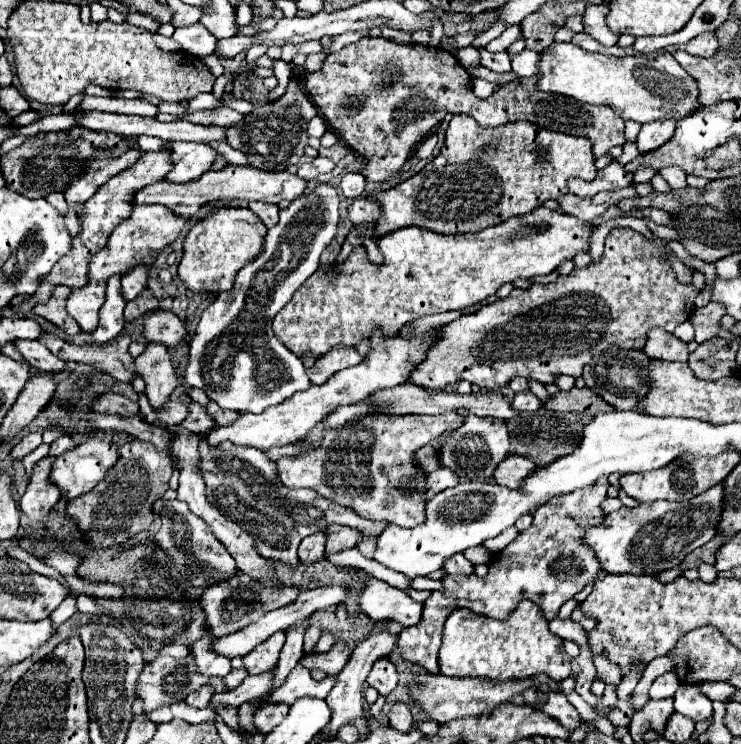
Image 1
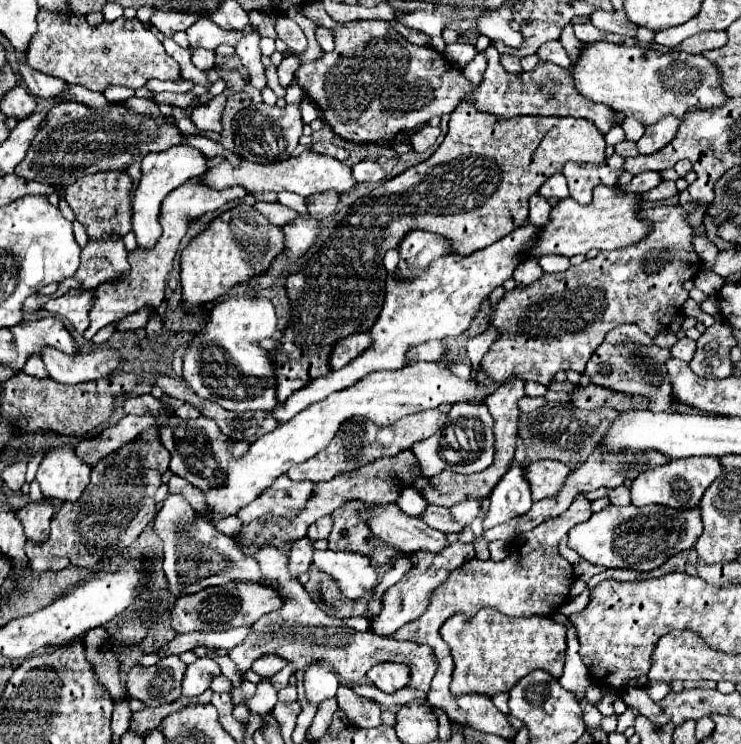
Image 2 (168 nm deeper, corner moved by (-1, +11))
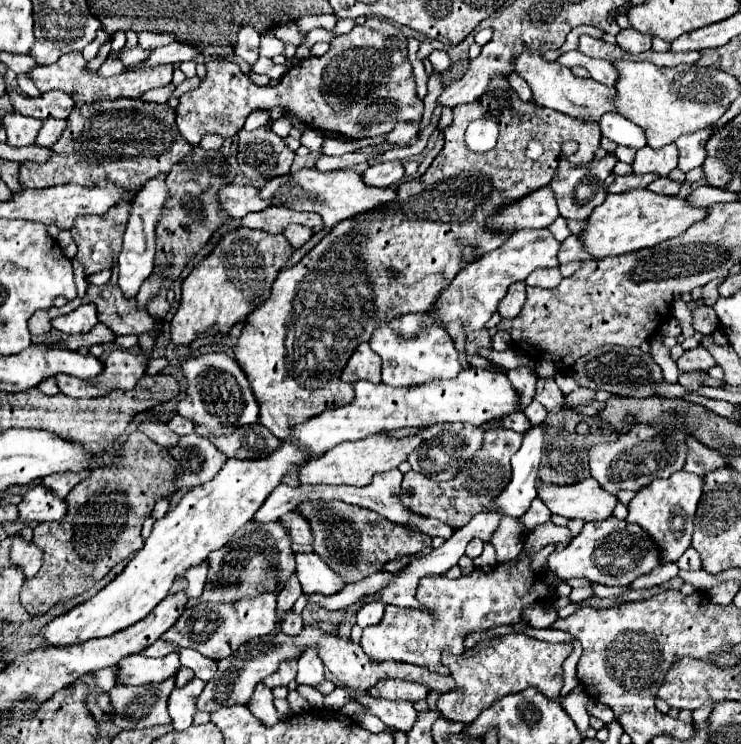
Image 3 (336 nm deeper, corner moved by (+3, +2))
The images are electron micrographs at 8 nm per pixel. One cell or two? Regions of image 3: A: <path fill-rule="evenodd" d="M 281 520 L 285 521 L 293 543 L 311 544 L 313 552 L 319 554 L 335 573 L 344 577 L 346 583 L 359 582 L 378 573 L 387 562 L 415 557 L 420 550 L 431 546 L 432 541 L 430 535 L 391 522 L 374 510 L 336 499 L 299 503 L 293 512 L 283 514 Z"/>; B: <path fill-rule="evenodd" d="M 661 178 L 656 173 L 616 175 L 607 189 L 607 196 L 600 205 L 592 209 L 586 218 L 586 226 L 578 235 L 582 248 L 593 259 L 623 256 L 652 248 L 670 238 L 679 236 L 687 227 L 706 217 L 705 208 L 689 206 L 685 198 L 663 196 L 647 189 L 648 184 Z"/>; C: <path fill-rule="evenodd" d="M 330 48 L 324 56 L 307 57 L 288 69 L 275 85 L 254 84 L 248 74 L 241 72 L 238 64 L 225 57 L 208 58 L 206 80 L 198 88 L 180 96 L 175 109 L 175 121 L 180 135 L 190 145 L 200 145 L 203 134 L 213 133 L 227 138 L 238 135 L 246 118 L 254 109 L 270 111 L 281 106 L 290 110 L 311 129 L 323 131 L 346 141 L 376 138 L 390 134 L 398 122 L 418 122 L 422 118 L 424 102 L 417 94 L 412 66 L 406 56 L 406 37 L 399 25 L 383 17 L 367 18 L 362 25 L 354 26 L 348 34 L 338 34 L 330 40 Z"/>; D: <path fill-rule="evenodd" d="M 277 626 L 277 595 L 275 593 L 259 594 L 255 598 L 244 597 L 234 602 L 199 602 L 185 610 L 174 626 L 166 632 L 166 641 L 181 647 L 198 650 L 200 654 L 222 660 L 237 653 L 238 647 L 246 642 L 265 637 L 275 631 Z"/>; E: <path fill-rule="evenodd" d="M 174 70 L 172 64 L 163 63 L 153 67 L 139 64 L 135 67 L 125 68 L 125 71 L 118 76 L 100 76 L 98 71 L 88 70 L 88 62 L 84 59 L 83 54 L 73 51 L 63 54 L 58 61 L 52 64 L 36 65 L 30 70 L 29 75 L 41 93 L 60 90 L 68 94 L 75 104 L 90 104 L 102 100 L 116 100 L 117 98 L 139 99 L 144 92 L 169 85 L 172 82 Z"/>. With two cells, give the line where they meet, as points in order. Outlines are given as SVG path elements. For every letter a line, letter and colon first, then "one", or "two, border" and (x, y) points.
A: two, border (294, 510), (309, 523), (312, 534), (311, 543)
B: two, border (646, 189), (633, 188), (617, 193), (607, 193)
C: one
D: one
E: one

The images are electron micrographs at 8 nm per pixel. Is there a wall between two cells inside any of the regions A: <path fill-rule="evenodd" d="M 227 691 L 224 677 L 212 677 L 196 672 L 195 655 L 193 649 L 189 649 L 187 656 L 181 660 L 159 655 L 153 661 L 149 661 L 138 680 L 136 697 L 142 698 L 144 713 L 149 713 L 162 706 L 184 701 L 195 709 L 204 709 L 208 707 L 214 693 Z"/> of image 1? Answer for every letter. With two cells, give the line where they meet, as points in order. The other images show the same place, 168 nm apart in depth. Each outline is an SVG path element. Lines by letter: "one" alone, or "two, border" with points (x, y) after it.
A: two, border (214, 692), (208, 686), (204, 686), (193, 690), (184, 700)

